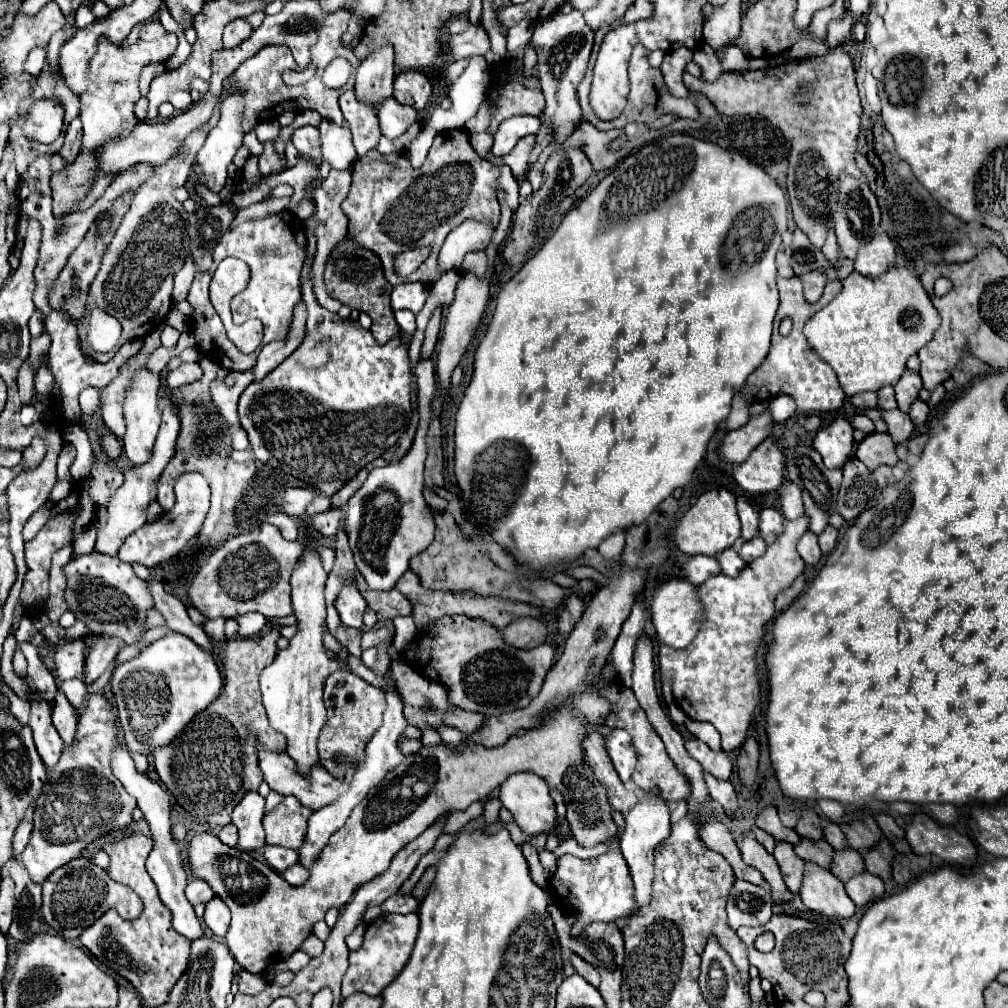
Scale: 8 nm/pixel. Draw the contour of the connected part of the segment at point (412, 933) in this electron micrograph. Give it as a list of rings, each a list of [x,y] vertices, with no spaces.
[[[380,915],[374,919],[364,933],[364,943],[358,951],[350,951],[350,967],[342,981],[342,997],[348,997],[352,993],[366,993],[366,995],[380,995],[384,987],[388,987],[398,973],[404,969],[404,965],[410,959],[410,953],[414,949],[414,941],[418,935],[418,915]]]

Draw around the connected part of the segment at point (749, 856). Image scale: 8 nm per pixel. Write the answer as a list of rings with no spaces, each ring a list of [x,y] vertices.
[[[740,837],[738,839],[738,849],[742,853],[744,863],[762,873],[762,877],[770,885],[770,893],[772,893],[774,903],[784,903],[784,893],[788,889],[786,889],[786,883],[782,879],[782,873],[780,873],[780,867],[776,863],[776,859],[756,839]]]

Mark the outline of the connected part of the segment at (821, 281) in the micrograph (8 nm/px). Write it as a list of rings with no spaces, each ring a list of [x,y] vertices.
[[[812,271],[812,273],[804,273],[802,277],[802,285],[804,285],[804,295],[808,301],[818,301],[822,295],[822,289],[826,285],[826,275],[824,271]]]

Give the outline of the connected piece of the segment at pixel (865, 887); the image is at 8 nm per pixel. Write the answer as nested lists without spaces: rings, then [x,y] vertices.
[[[862,873],[846,883],[846,893],[854,901],[856,907],[864,907],[884,895],[884,883],[876,875]]]

